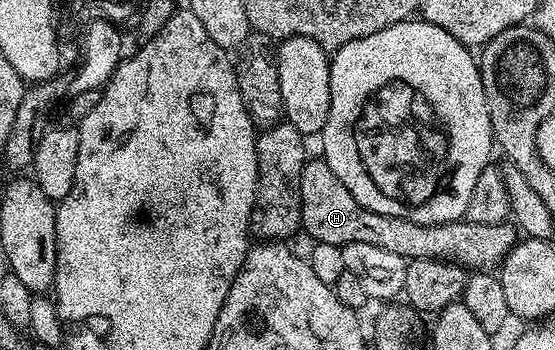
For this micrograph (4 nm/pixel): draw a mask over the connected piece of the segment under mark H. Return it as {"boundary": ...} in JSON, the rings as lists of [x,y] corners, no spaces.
{"boundary":[[[322,157],[308,158],[301,173],[301,217],[302,230],[308,231],[314,242],[325,245],[337,245],[343,248],[347,243],[361,245],[377,245],[377,249],[389,249],[389,253],[397,253],[397,257],[405,260],[442,259],[448,264],[464,263],[472,272],[495,269],[517,242],[517,231],[510,222],[504,221],[493,225],[480,223],[438,223],[437,225],[421,225],[417,221],[409,221],[405,217],[389,217],[381,213],[373,213],[365,209],[345,189],[341,177],[329,169],[326,159]]]}

